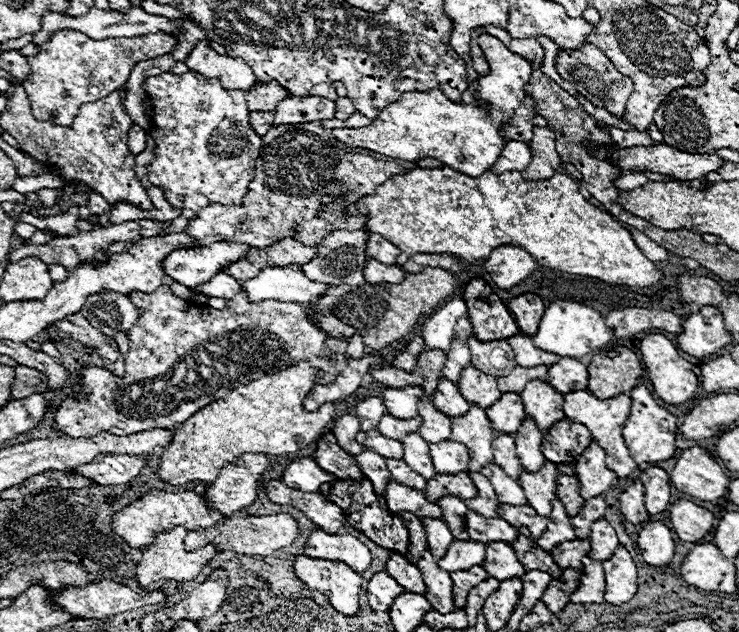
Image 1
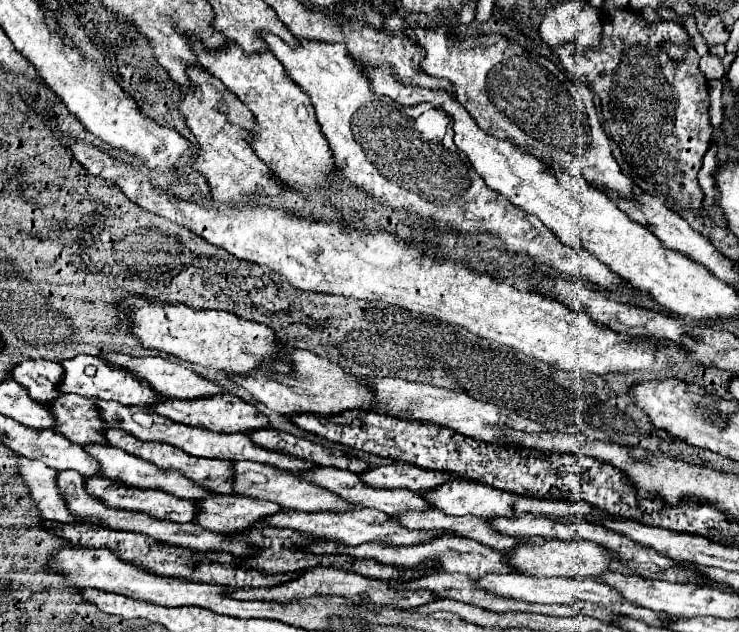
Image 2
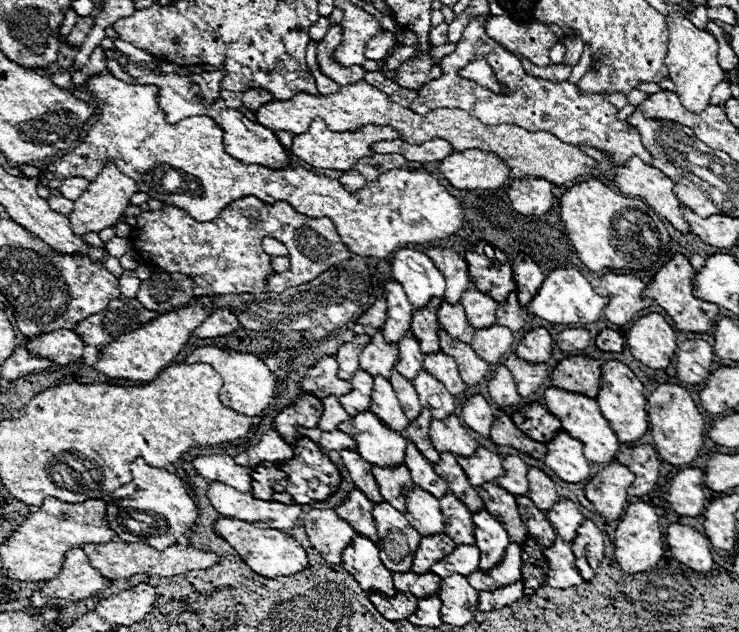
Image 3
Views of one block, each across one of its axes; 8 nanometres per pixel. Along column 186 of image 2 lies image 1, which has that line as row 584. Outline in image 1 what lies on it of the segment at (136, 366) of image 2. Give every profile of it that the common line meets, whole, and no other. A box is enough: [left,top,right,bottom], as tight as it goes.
[368,572,404,612]

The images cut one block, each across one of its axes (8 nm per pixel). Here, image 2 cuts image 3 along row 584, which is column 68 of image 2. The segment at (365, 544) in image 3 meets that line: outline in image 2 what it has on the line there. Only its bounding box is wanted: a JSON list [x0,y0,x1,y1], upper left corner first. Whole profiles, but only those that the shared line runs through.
[62,356,160,406]

